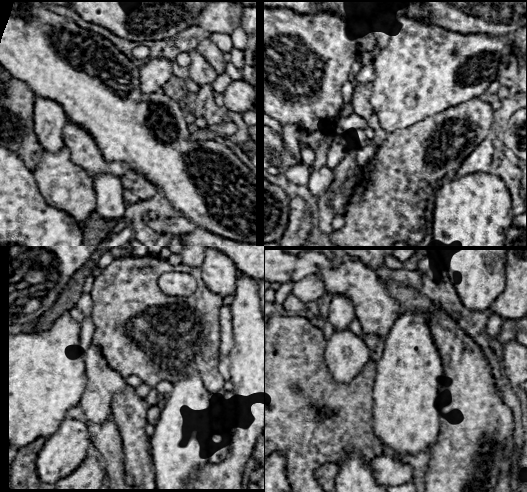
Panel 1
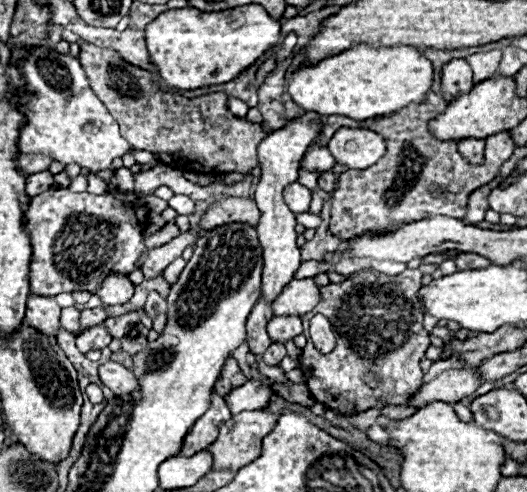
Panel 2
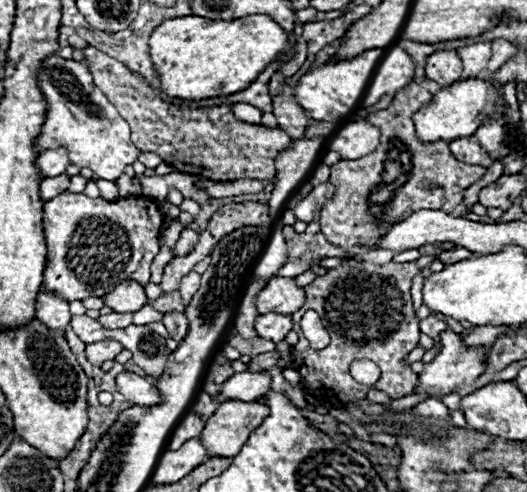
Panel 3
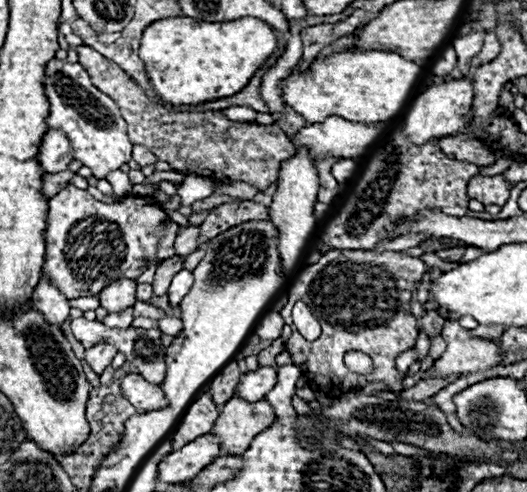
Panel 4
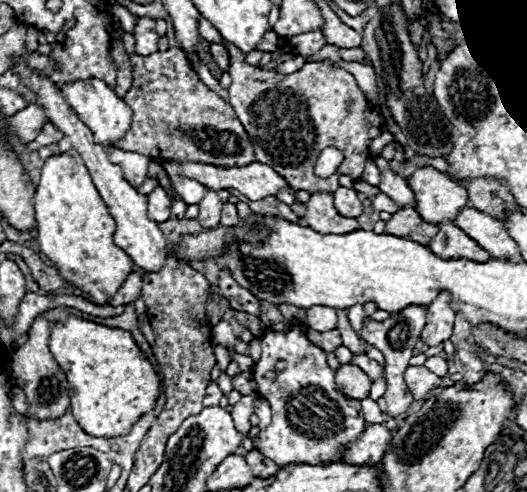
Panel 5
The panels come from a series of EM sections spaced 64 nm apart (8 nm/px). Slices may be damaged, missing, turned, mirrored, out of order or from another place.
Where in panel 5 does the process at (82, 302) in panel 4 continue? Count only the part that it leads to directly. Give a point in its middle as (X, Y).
(372, 414)

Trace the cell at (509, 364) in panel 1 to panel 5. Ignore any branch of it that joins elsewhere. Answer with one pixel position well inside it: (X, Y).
(11, 286)

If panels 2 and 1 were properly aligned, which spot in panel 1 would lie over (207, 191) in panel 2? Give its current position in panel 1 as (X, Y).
(326, 202)

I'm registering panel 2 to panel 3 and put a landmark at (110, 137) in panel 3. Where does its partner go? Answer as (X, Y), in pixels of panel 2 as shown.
(101, 132)

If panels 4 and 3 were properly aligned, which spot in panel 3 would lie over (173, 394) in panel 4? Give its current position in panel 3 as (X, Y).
(178, 395)

